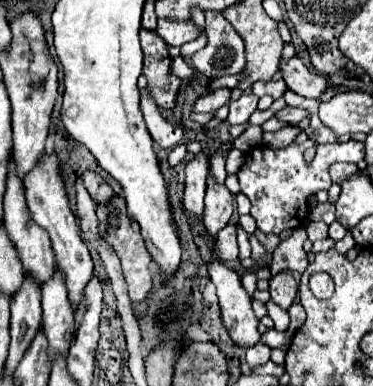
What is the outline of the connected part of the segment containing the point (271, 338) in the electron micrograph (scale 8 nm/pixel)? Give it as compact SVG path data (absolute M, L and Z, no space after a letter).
M268 330L266 334L262 334L262 340L264 344L268 344L270 348L280 348L280 350L286 350L290 346L290 340L292 340L292 332L290 330L284 330L284 332L278 332L278 330Z

